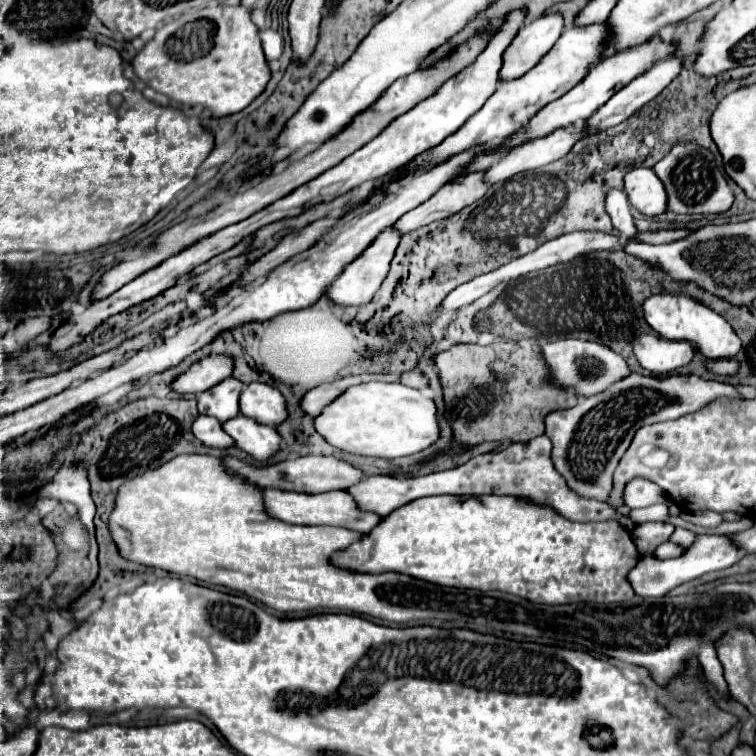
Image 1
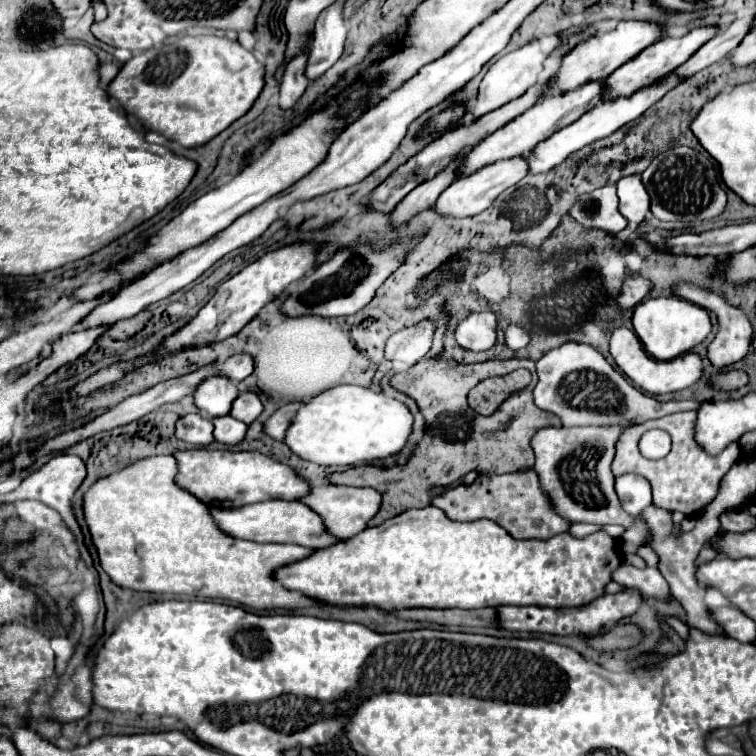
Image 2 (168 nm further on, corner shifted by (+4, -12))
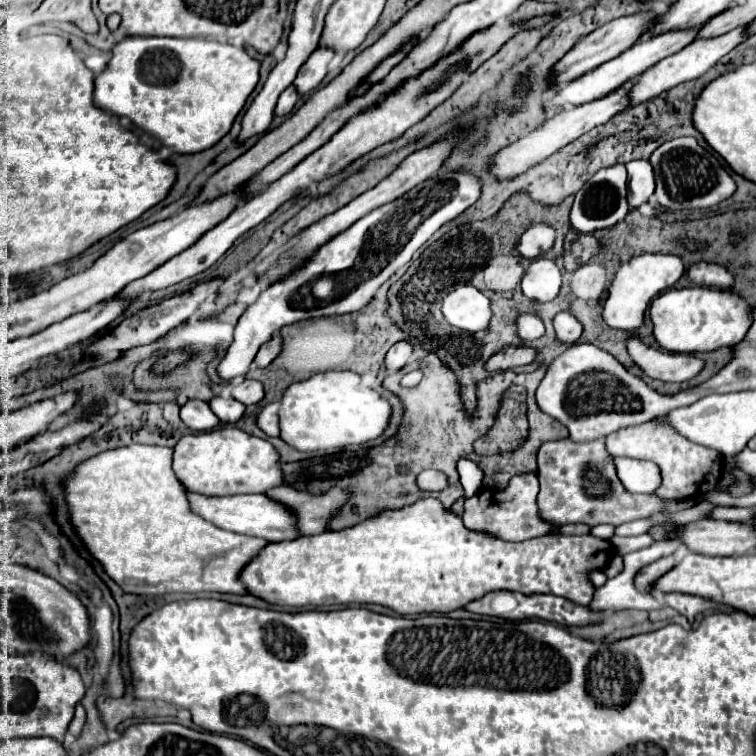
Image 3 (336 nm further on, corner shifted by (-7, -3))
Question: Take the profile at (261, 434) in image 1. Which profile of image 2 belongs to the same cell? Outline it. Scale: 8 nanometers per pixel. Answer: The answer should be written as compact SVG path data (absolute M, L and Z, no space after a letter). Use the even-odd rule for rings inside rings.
M220 416L214 422L214 438L220 442L220 444L226 444L226 446L238 446L244 438L246 438L246 432L248 432L248 424L232 418L232 416Z

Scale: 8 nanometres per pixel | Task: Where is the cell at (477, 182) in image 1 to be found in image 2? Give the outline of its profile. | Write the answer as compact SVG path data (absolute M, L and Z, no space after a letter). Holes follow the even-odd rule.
M512 158L512 160L500 160L496 164L488 164L484 168L480 168L478 172L474 172L468 178L460 178L454 184L450 184L436 200L436 204L432 206L432 210L440 216L454 216L454 218L466 218L466 216L476 216L482 210L486 210L496 196L500 196L506 188L516 186L522 178L526 176L526 164L524 158Z

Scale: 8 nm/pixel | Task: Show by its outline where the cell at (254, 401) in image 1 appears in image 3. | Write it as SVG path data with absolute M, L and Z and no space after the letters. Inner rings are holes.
M245 379L241 383L237 383L233 389L231 389L231 395L241 401L243 405L255 405L263 399L263 385L259 381L251 381L251 379Z

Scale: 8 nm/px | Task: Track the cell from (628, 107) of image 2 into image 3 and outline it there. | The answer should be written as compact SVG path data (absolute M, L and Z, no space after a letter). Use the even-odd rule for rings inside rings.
M747 23L747 25L739 25L739 27L735 27L733 31L729 31L729 33L725 33L725 35L719 35L719 37L695 39L695 43L683 47L683 51L679 51L679 53L675 53L675 55L671 55L671 57L659 61L655 67L651 67L649 71L641 73L641 75L639 75L641 79L635 83L635 87L631 87L631 95L635 95L635 103L647 101L647 99L651 99L651 97L655 97L655 95L659 95L659 93L663 93L663 91L675 87L677 83L693 81L693 79L697 79L699 75L707 73L721 57L725 57L731 49L735 49L739 43L743 43L743 41L749 37L747 29L749 29L749 23Z

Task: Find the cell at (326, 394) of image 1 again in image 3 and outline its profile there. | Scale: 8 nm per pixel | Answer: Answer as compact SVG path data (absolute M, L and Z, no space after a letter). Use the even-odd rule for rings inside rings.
M269 403L263 407L263 411L257 415L257 425L259 429L269 435L269 437L277 437L279 435L279 403Z

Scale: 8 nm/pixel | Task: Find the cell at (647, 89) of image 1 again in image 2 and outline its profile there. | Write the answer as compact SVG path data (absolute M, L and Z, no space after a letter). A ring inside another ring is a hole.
M746 16L742 20L734 20L726 30L718 32L712 40L708 40L702 48L698 48L688 58L688 62L678 66L672 74L678 76L680 80L686 80L686 78L694 76L696 72L700 72L702 68L726 58L736 48L736 44L740 44L740 40L744 38L744 32L746 32L750 22L752 22L752 16Z

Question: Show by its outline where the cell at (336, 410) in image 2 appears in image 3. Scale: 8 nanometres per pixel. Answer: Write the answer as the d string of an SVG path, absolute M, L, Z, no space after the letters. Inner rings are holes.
M323 371L305 381L291 383L279 409L279 437L297 451L317 451L343 445L363 445L377 439L389 423L389 403L373 389L361 385L353 371Z

